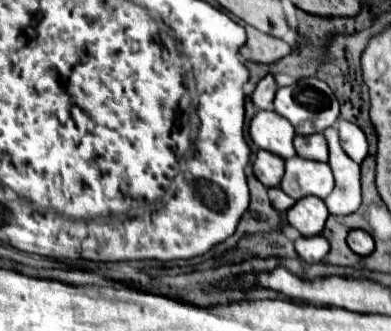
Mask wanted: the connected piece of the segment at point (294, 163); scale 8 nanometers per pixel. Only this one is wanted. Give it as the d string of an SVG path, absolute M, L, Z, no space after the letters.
M292 156L286 160L286 172L280 188L294 200L304 196L322 196L324 200L334 188L334 176L326 162Z

